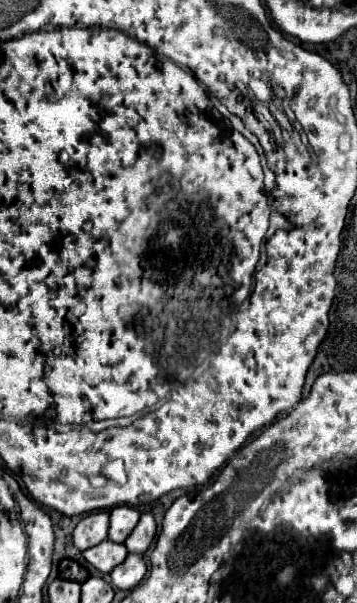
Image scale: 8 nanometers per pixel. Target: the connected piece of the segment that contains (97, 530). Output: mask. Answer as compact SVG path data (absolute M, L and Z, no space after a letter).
M93 512L85 516L73 530L73 544L79 550L85 550L89 546L101 544L107 538L109 530L109 514L107 512Z

